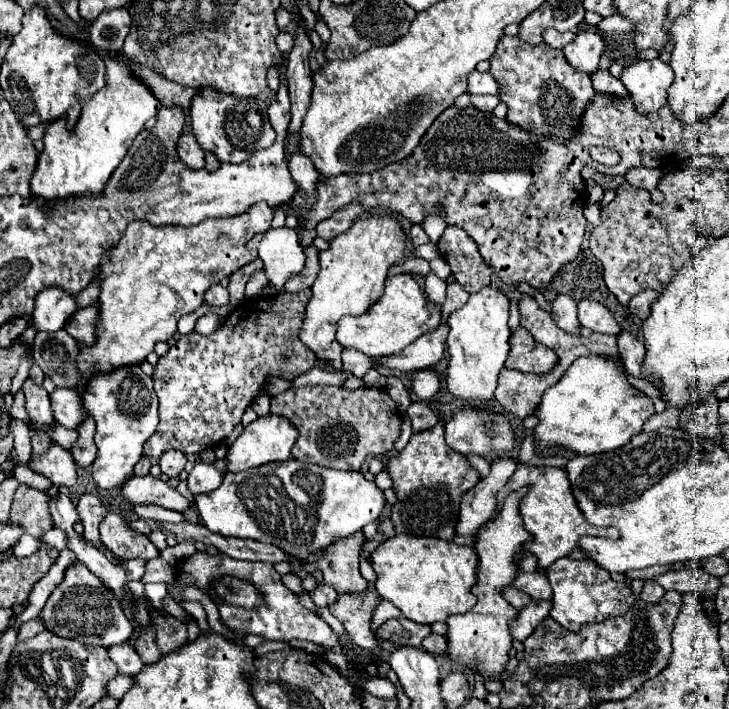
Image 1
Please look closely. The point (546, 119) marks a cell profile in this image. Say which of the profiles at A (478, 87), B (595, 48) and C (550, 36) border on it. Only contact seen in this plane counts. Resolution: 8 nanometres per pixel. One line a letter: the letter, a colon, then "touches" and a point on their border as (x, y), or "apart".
A: touches (496, 80)
B: touches (571, 64)
C: touches (551, 47)

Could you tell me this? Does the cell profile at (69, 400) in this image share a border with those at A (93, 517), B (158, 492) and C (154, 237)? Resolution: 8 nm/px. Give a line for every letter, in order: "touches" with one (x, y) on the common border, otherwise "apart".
A: apart
B: apart
C: touches (77, 394)

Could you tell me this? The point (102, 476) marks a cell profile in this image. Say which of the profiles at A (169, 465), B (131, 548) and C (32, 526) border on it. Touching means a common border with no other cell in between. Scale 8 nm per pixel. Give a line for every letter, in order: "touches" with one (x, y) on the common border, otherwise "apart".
A: apart
B: apart
C: apart

